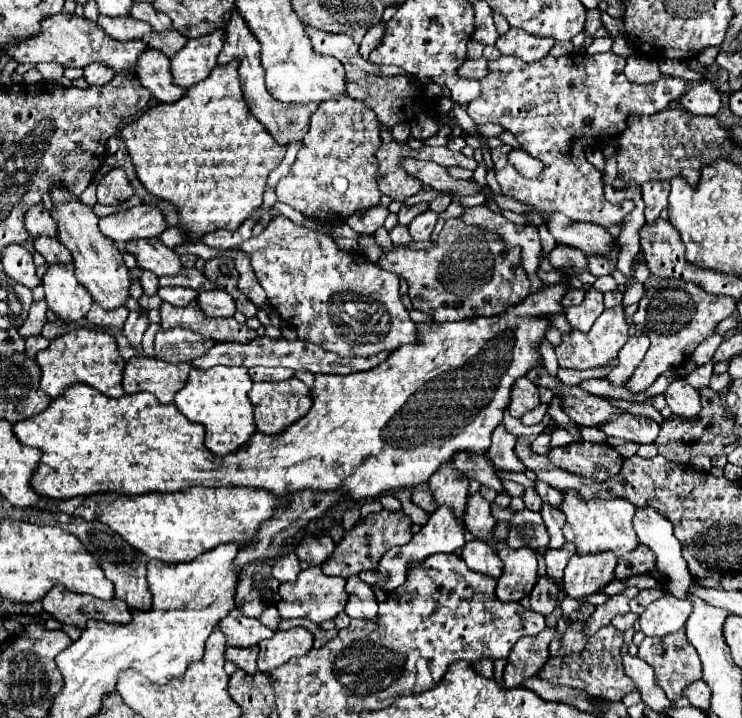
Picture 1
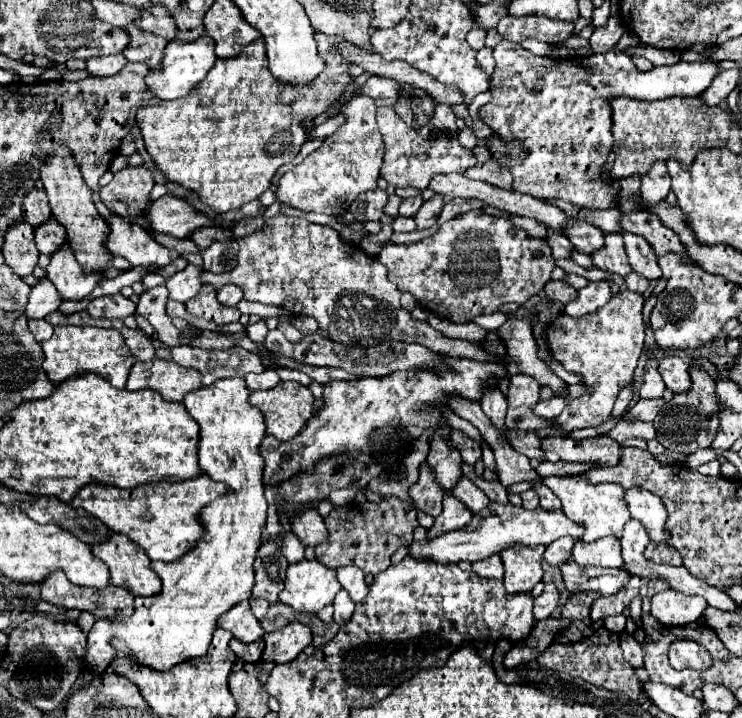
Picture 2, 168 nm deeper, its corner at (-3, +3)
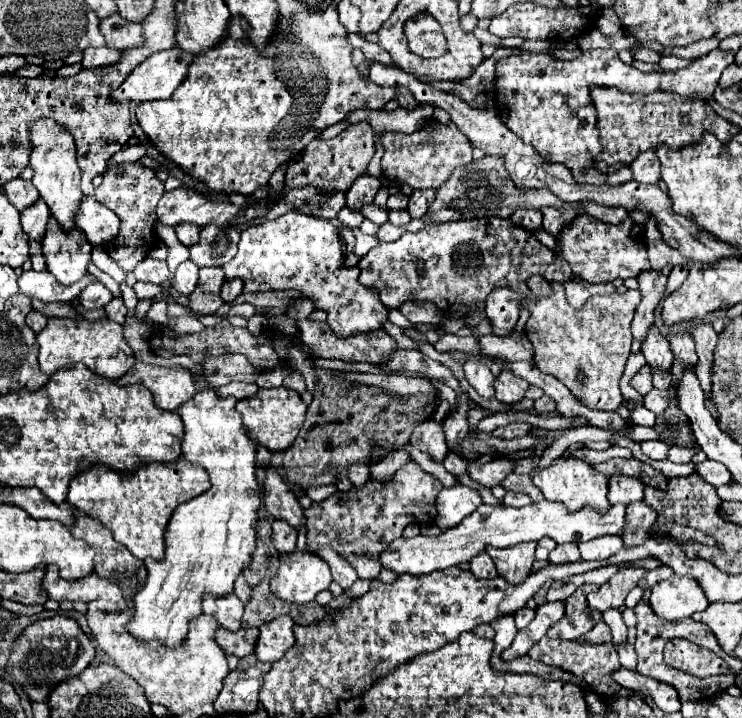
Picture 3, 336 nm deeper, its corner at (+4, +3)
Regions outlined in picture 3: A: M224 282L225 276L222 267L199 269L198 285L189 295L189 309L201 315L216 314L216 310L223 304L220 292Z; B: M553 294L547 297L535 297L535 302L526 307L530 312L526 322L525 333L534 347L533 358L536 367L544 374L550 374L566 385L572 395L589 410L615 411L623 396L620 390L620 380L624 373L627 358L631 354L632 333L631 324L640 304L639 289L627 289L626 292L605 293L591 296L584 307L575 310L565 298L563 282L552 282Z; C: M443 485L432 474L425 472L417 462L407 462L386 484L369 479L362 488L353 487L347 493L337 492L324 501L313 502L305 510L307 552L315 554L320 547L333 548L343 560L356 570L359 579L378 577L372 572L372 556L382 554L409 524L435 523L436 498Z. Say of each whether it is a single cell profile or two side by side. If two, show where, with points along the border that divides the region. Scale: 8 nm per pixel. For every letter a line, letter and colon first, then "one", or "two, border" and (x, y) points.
A: one
B: one
C: one

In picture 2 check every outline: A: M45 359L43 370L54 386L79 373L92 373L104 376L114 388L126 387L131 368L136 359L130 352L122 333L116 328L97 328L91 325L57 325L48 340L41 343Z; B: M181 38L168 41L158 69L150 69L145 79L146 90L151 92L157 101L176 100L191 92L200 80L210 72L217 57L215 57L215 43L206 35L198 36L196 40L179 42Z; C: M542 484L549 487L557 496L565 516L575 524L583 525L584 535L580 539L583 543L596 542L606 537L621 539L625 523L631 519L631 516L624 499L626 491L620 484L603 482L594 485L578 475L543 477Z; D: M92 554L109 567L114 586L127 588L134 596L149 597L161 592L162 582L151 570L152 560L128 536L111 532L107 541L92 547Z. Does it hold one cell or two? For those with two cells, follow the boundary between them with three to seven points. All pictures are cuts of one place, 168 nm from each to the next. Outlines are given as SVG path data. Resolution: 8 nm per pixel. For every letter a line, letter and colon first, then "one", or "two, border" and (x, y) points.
A: one
B: one
C: one
D: one

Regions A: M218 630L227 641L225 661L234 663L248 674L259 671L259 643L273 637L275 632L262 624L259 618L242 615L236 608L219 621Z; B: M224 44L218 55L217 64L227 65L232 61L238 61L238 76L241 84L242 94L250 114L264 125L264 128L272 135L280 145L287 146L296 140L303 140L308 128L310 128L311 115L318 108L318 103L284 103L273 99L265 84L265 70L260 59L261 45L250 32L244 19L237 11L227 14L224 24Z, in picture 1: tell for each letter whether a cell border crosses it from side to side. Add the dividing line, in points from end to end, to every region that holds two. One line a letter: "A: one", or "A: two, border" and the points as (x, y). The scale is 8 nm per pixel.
A: two, border (227, 646), (244, 647), (254, 644), (258, 646)
B: one

